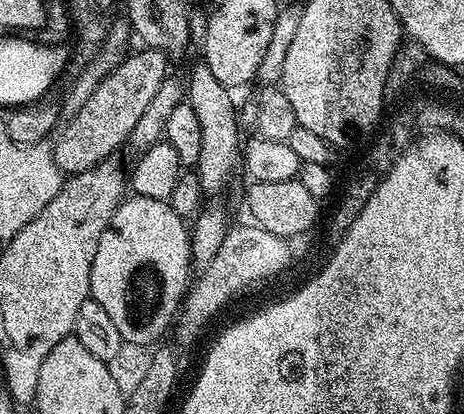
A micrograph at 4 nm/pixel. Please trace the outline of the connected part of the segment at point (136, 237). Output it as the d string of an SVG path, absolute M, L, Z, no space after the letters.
M140 194L127 196L117 207L110 224L100 238L100 243L97 244L92 262L90 297L105 308L124 342L151 348L160 341L158 338L170 326L172 329L192 281L191 270L193 271L193 263L188 223L179 218L177 212L173 212L173 208L166 201L149 200L149 196Z

